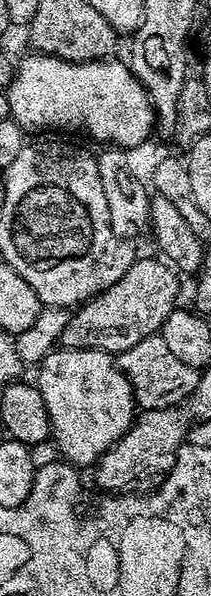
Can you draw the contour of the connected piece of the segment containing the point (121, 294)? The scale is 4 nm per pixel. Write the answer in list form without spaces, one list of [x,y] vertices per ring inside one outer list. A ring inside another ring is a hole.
[[[139,256],[112,287],[77,306],[70,313],[62,332],[61,348],[95,349],[117,355],[128,351],[128,347],[136,347],[140,339],[155,336],[161,330],[164,319],[168,319],[170,312],[179,304],[180,280],[173,265],[155,257]]]

